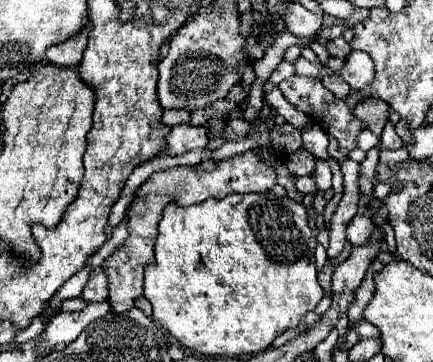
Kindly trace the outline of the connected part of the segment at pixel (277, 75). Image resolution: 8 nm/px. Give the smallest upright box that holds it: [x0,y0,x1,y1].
[267,61,295,85]

